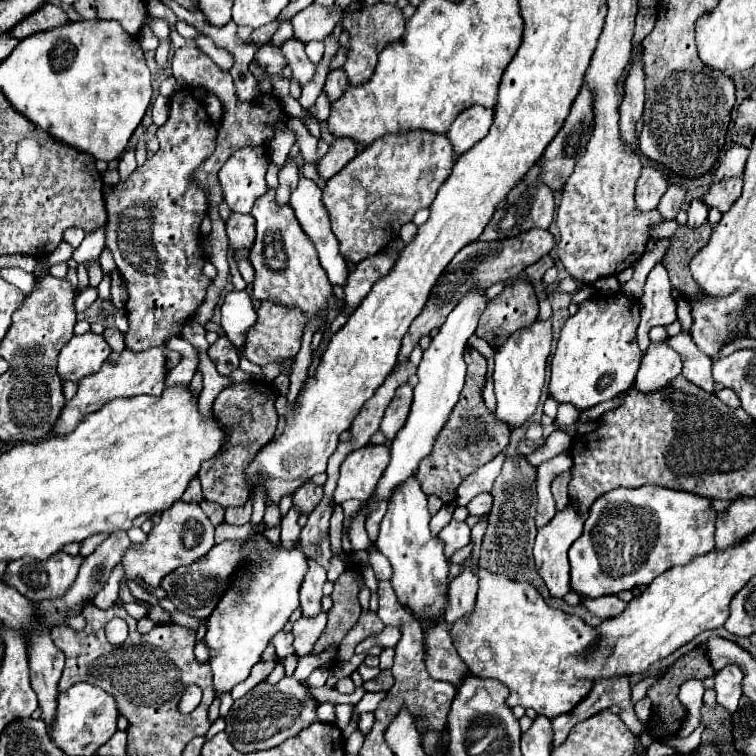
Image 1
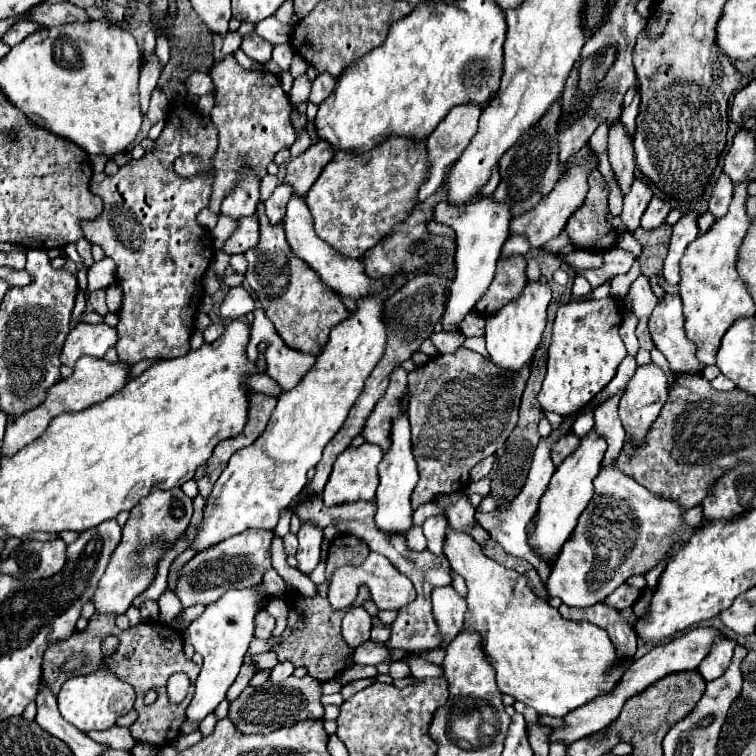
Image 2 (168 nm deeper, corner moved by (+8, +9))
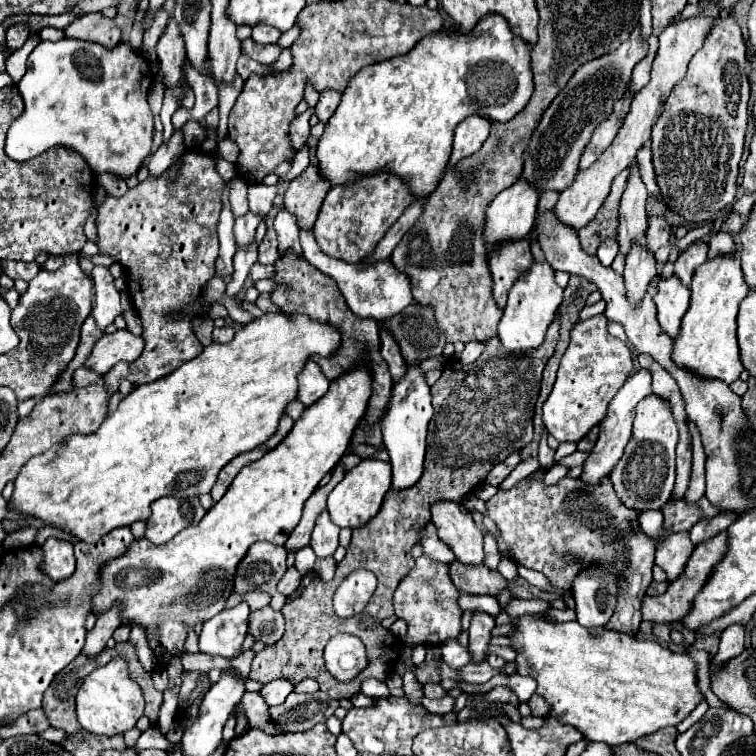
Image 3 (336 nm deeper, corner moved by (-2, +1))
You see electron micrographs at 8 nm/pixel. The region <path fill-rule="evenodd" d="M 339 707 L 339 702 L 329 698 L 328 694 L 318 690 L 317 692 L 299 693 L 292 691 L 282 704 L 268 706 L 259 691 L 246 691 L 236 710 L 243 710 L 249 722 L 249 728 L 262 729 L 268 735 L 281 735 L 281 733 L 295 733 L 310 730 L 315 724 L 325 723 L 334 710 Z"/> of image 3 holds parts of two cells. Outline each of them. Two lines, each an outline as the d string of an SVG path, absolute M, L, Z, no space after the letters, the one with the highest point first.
M321 690L307 694L292 691L282 704L267 708L267 717L280 733L295 733L325 723L338 707L339 702Z
M246 691L240 703L235 706L236 710L243 710L249 722L249 728L262 729L268 735L281 735L274 724L271 724L270 717L267 717L268 704L259 691Z

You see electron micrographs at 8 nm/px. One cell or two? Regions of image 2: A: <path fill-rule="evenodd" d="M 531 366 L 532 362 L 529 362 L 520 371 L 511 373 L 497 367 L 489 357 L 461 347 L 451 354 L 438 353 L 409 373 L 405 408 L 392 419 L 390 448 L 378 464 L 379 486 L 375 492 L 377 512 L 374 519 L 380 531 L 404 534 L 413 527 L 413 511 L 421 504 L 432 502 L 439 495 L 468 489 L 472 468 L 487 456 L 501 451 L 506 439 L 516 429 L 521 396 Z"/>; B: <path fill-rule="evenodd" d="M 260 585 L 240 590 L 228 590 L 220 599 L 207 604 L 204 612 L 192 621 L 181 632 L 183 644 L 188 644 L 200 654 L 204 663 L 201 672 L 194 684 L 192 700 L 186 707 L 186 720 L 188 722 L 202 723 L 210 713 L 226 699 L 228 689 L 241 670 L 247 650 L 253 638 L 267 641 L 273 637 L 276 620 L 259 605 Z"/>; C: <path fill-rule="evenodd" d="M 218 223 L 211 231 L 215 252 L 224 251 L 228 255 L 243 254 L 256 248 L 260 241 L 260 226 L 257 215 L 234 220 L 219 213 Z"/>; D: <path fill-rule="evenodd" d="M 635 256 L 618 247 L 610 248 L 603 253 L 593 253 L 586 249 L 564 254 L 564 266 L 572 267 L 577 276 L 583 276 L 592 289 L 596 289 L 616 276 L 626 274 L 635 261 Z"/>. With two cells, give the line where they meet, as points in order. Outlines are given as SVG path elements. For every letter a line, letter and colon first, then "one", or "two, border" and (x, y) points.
A: two, border (405, 406), (410, 424), (411, 450), (418, 473), (417, 481), (410, 496), (412, 511)
B: two, border (264, 608), (254, 618), (253, 635), (255, 637)
C: two, border (237, 221), (238, 226), (223, 243), (223, 249)
D: two, border (601, 253), (603, 261), (598, 267), (577, 268), (575, 270)

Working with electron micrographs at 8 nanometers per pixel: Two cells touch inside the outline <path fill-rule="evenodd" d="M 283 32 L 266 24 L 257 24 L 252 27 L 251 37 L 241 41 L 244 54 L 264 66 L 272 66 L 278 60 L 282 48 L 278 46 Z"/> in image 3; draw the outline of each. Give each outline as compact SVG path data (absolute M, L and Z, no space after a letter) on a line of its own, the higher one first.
M257 24L251 30L251 38L258 44L277 44L282 36L283 32L281 30L266 24Z
M252 38L241 41L241 47L244 54L250 59L256 60L264 66L272 66L278 60L282 48L278 44L258 44Z

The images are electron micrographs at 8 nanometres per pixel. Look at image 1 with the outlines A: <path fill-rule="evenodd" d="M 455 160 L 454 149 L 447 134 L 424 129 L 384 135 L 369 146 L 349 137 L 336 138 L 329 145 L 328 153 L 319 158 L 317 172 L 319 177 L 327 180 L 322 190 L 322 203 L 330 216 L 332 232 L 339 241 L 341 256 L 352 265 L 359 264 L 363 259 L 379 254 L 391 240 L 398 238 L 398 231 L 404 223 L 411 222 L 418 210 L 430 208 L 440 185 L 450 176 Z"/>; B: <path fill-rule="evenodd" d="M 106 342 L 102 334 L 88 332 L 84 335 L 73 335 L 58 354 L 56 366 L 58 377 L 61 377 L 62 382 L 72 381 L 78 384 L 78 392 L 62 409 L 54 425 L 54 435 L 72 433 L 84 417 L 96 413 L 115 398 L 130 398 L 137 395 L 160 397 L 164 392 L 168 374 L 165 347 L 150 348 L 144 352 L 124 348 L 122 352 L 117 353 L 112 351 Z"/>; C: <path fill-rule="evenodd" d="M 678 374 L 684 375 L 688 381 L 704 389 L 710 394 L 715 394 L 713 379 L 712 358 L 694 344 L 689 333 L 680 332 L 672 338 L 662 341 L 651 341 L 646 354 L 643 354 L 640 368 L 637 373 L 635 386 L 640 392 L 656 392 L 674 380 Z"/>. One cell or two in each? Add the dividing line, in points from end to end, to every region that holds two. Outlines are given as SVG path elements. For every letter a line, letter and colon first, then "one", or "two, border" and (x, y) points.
A: two, border (365, 146), (342, 168), (326, 179)
B: two, border (111, 350), (99, 369), (84, 376), (78, 384)
C: two, border (669, 338), (668, 343), (679, 355), (682, 362), (681, 373)

